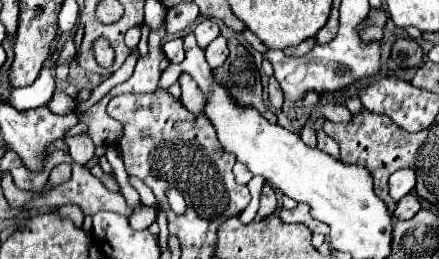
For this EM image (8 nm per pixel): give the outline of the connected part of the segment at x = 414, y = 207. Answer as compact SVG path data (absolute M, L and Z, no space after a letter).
M407 194L407 196L403 196L403 198L397 202L395 216L397 216L399 220L411 220L419 210L421 210L419 200L417 200L413 194Z

